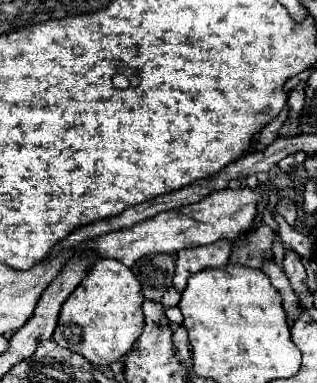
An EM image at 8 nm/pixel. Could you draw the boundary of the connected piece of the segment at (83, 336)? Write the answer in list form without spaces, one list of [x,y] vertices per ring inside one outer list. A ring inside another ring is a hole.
[[[97,260],[85,280],[63,304],[53,340],[63,348],[81,354],[93,366],[109,366],[119,362],[143,330],[141,304],[145,298],[139,288],[139,280],[125,264],[117,260]]]

